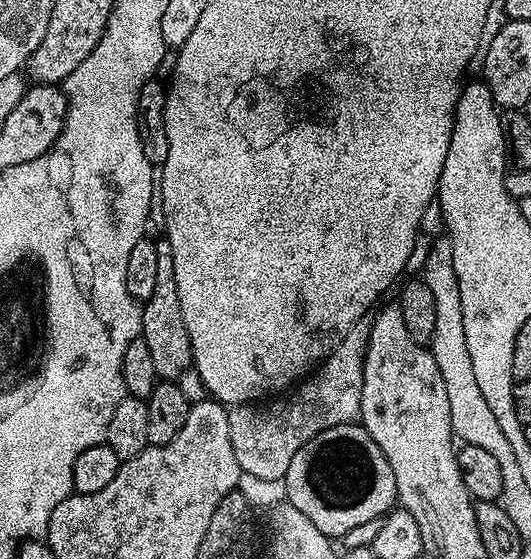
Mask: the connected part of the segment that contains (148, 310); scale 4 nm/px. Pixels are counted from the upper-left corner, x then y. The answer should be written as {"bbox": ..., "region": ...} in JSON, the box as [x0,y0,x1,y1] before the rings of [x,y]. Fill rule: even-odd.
{"bbox":[140,239,193,381],"region":[[[166,239],[156,241],[158,251],[158,275],[155,276],[154,295],[143,302],[140,332],[150,347],[154,371],[160,381],[176,381],[188,369],[193,368],[190,335],[182,319],[182,303],[178,303],[178,283],[174,283],[174,255]]]}

